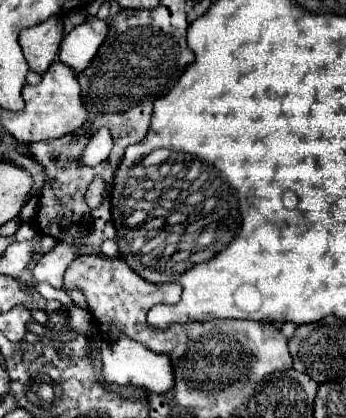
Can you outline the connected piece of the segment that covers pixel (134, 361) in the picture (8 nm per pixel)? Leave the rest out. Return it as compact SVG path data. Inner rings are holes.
M120 336L116 342L102 348L102 376L106 384L142 386L154 394L166 394L174 388L174 370L168 354L156 354L140 342Z

